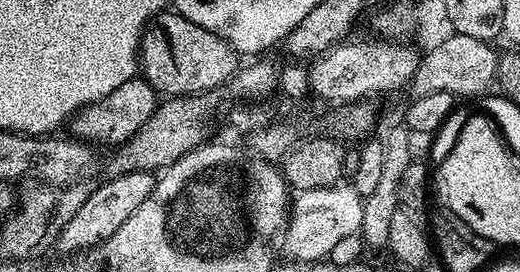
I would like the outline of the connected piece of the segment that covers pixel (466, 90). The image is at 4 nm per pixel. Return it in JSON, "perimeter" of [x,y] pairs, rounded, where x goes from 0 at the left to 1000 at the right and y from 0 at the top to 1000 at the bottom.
{"perimeter":[[[863,129],[854,136],[844,162],[831,165],[821,191],[815,191],[806,224],[804,257],[788,294],[785,338],[790,357],[802,360],[840,338],[871,338],[881,360],[919,349],[925,357],[948,327],[942,320],[952,320],[960,195],[948,191],[942,180],[948,173],[923,140]]]}

